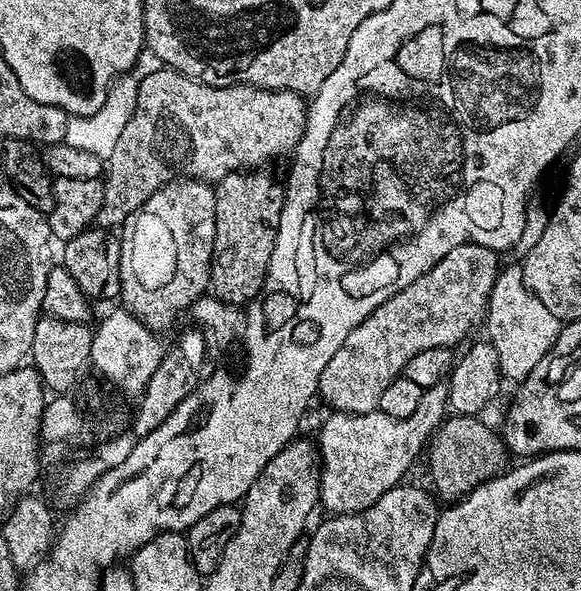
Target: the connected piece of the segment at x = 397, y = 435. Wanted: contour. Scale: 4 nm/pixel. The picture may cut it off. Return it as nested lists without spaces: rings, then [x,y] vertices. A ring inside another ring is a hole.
[[[443,381],[423,390],[420,397],[420,406],[412,417],[388,417],[383,411],[369,411],[363,415],[331,414],[331,419],[322,427],[322,436],[316,439],[316,446],[320,452],[320,478],[318,490],[320,503],[327,507],[334,515],[353,515],[356,511],[363,511],[372,506],[384,493],[388,493],[394,487],[403,482],[402,479],[410,471],[414,458],[423,454],[428,440],[442,425],[443,419],[447,418],[450,398],[448,391],[449,382]]]

